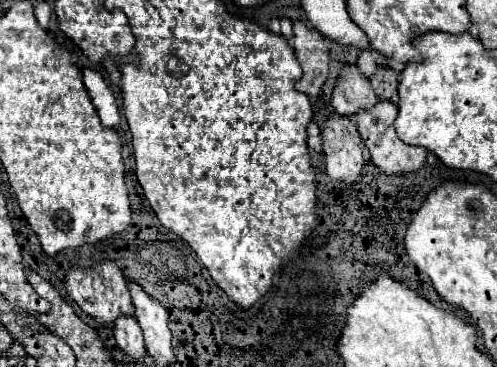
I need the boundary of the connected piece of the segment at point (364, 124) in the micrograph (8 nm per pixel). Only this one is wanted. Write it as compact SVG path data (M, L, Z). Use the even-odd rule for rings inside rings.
M376 101L374 107L370 109L360 109L354 117L356 117L356 127L358 133L364 141L364 145L368 147L370 153L370 161L376 163L376 167L380 167L380 171L394 175L394 173L410 173L410 171L418 171L424 161L426 161L426 149L424 147L412 147L408 143L404 143L392 127L394 119L396 119L396 105L392 101Z

